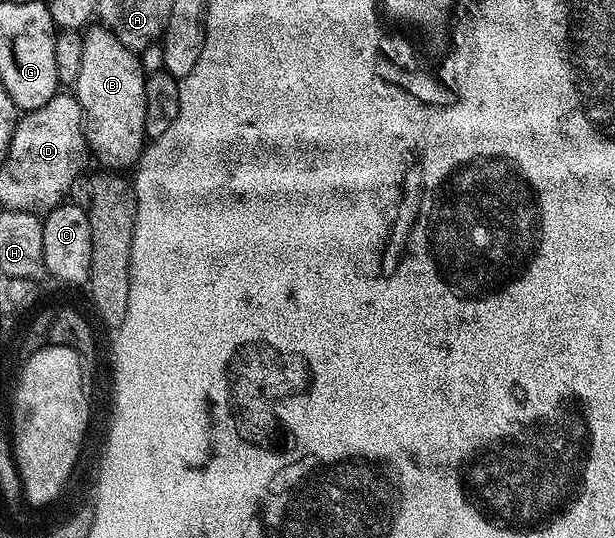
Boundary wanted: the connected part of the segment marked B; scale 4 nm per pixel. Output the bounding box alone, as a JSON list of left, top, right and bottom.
[75,25,147,173]

